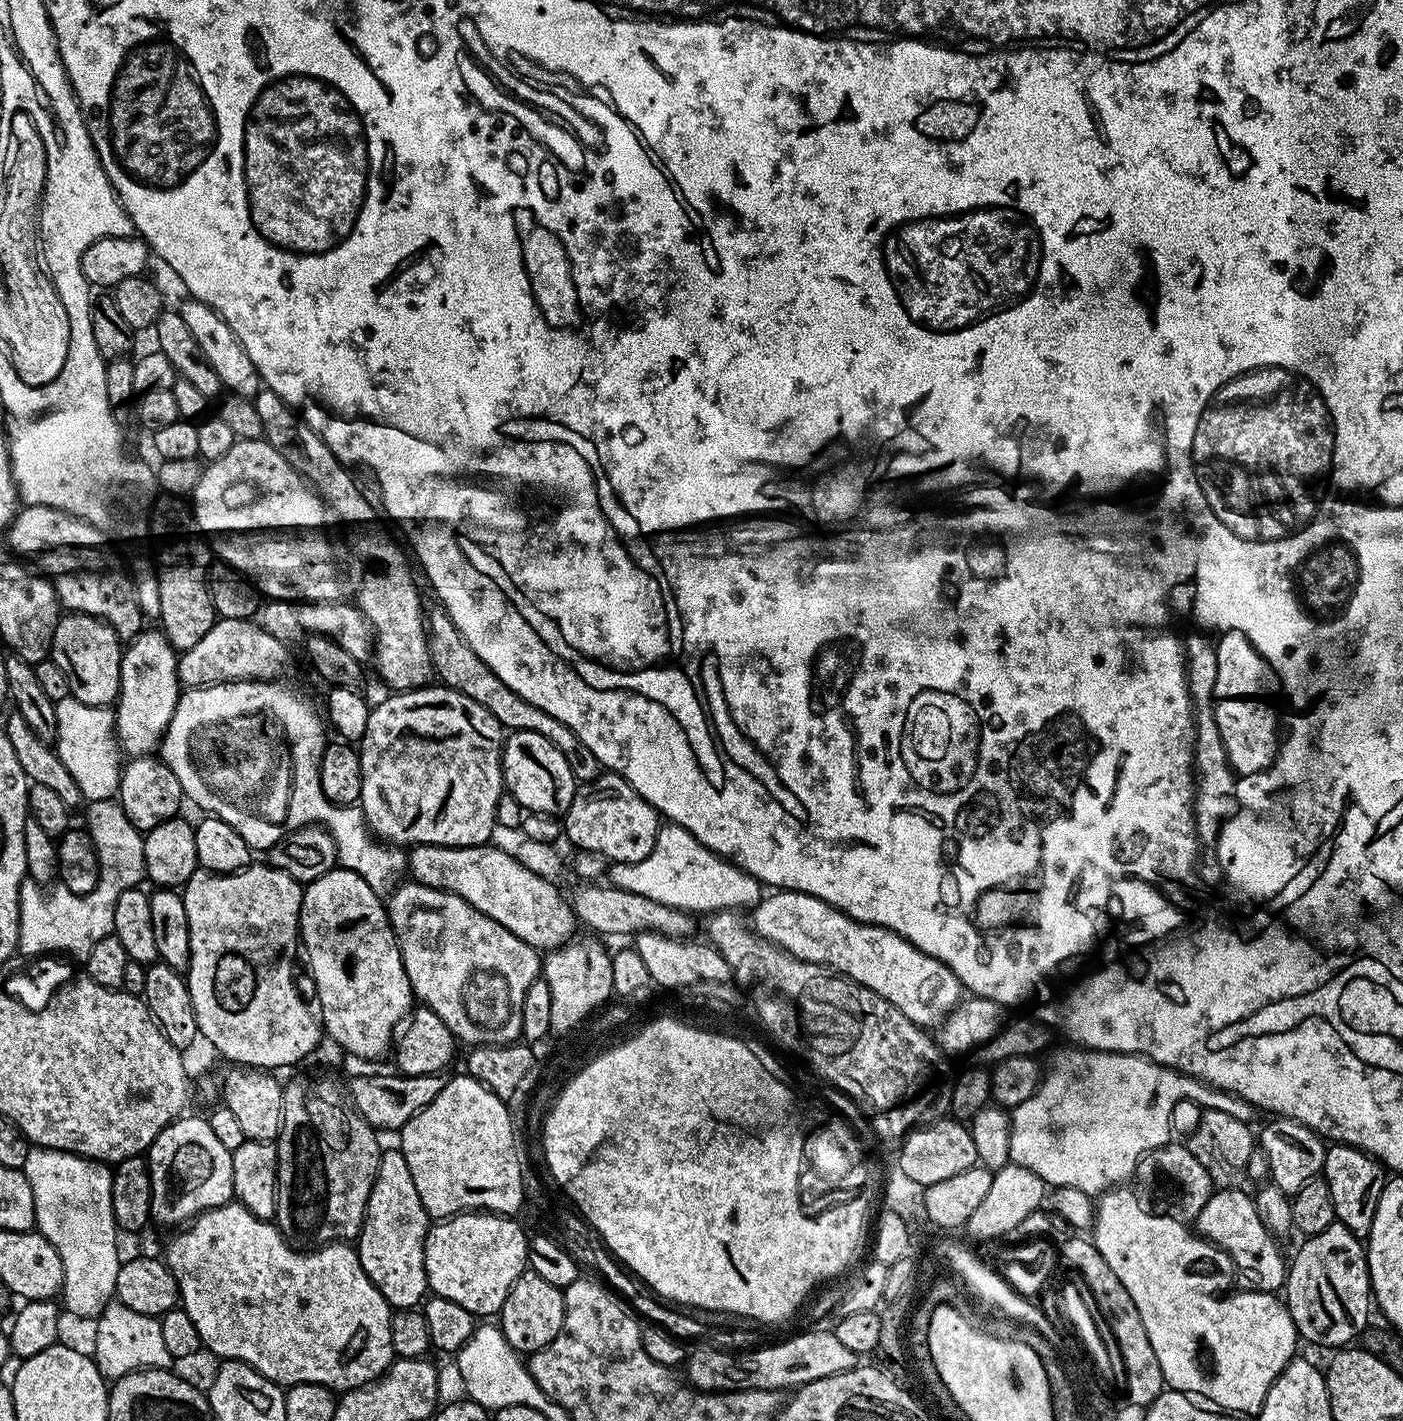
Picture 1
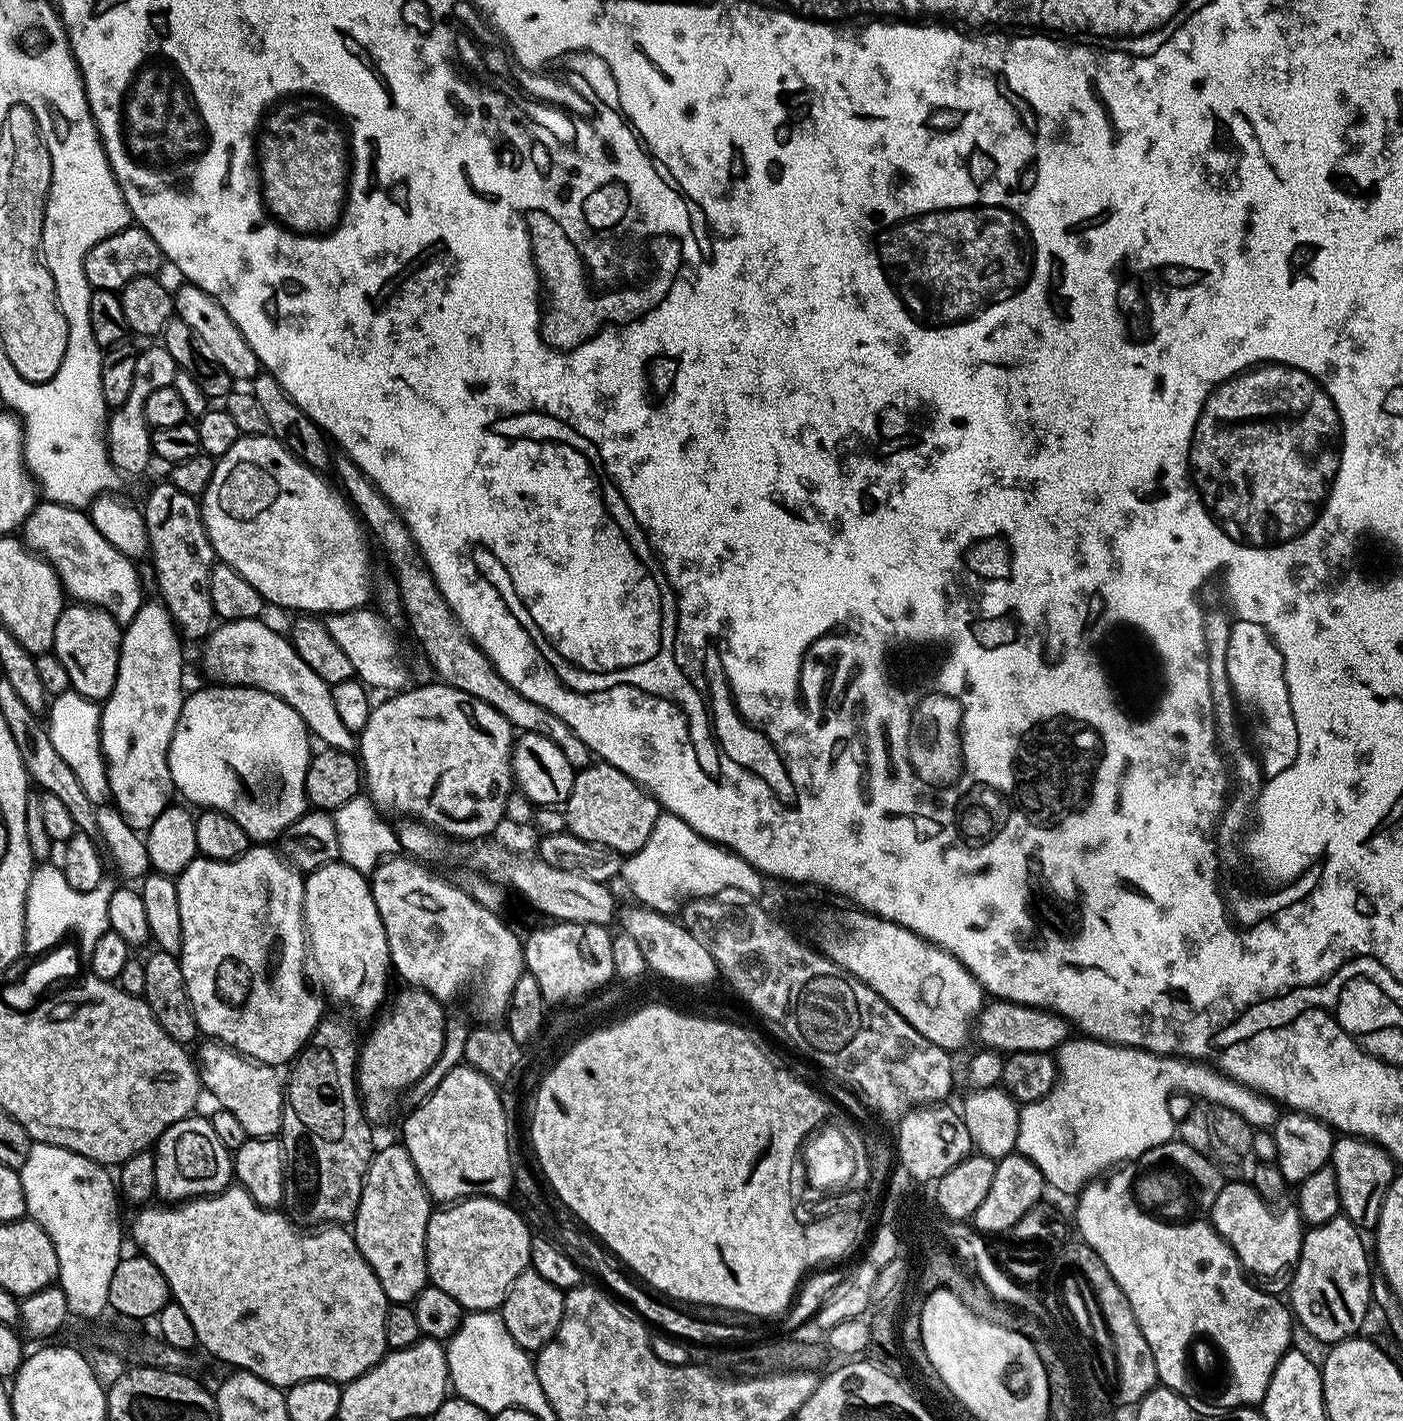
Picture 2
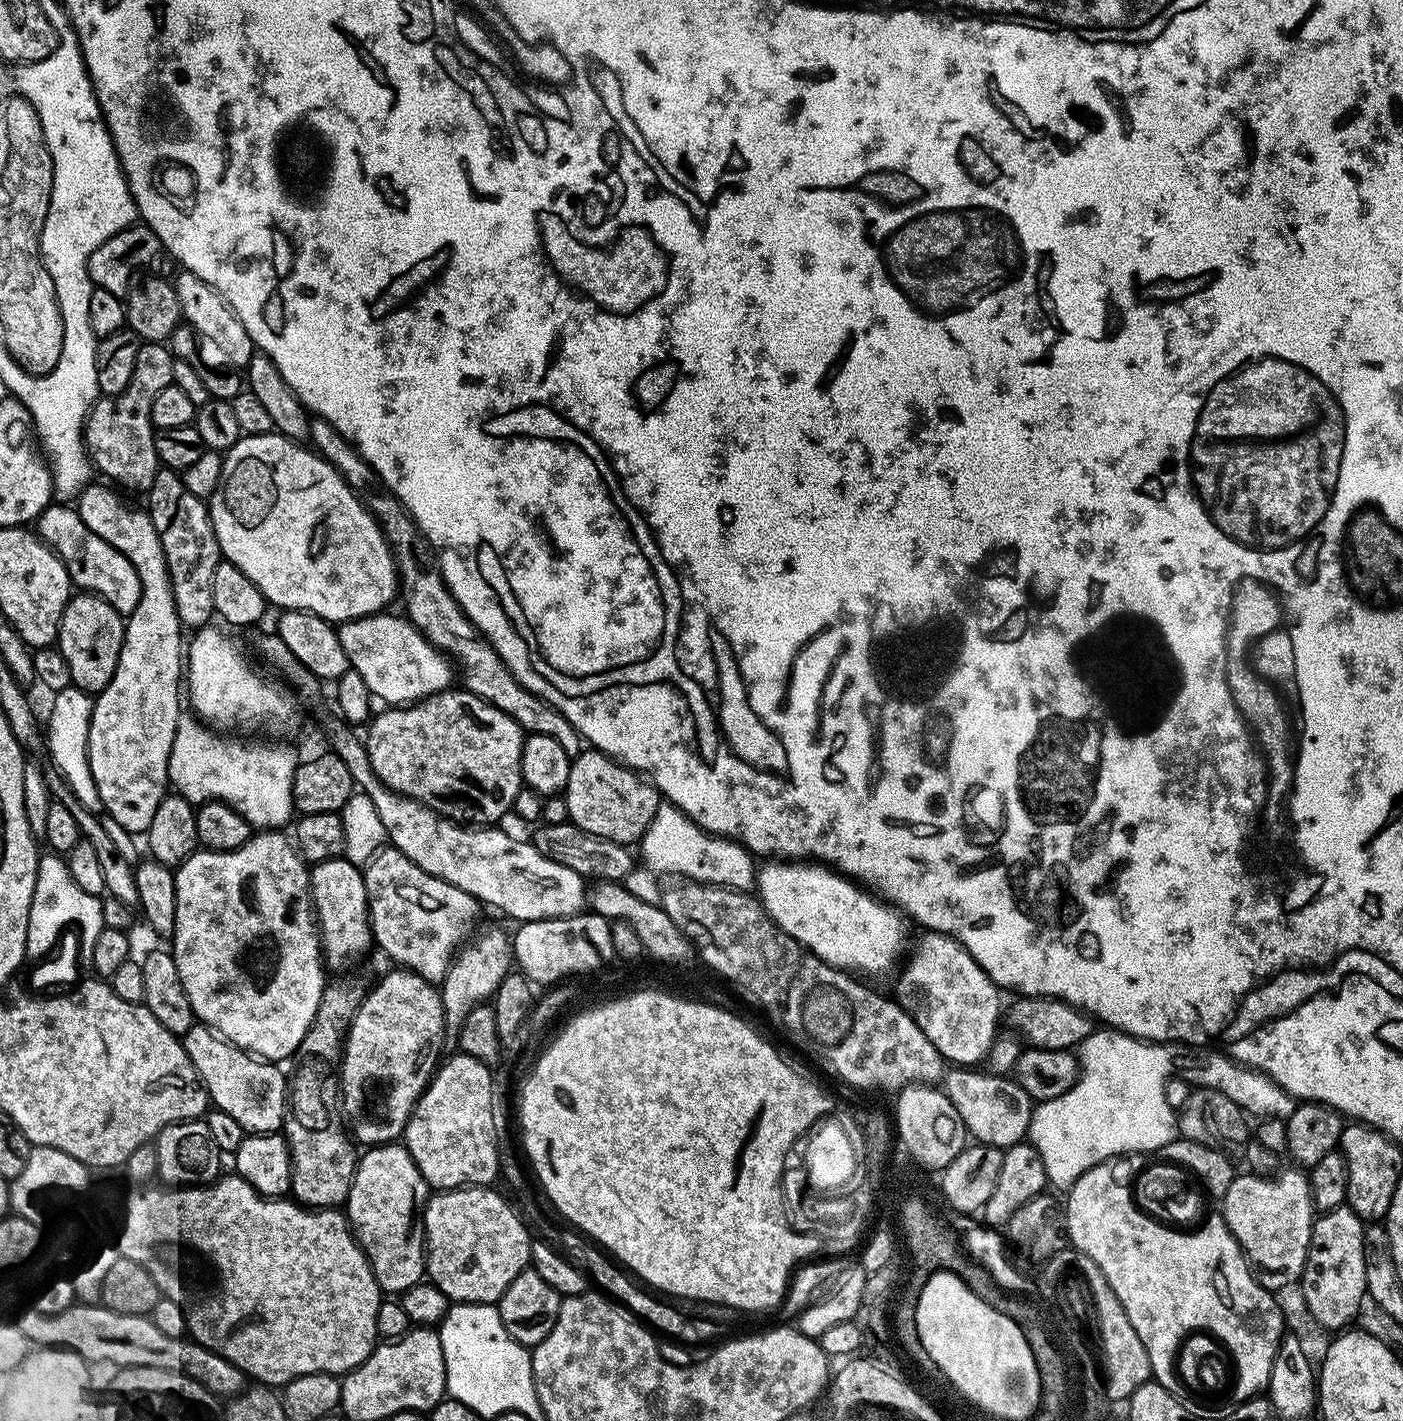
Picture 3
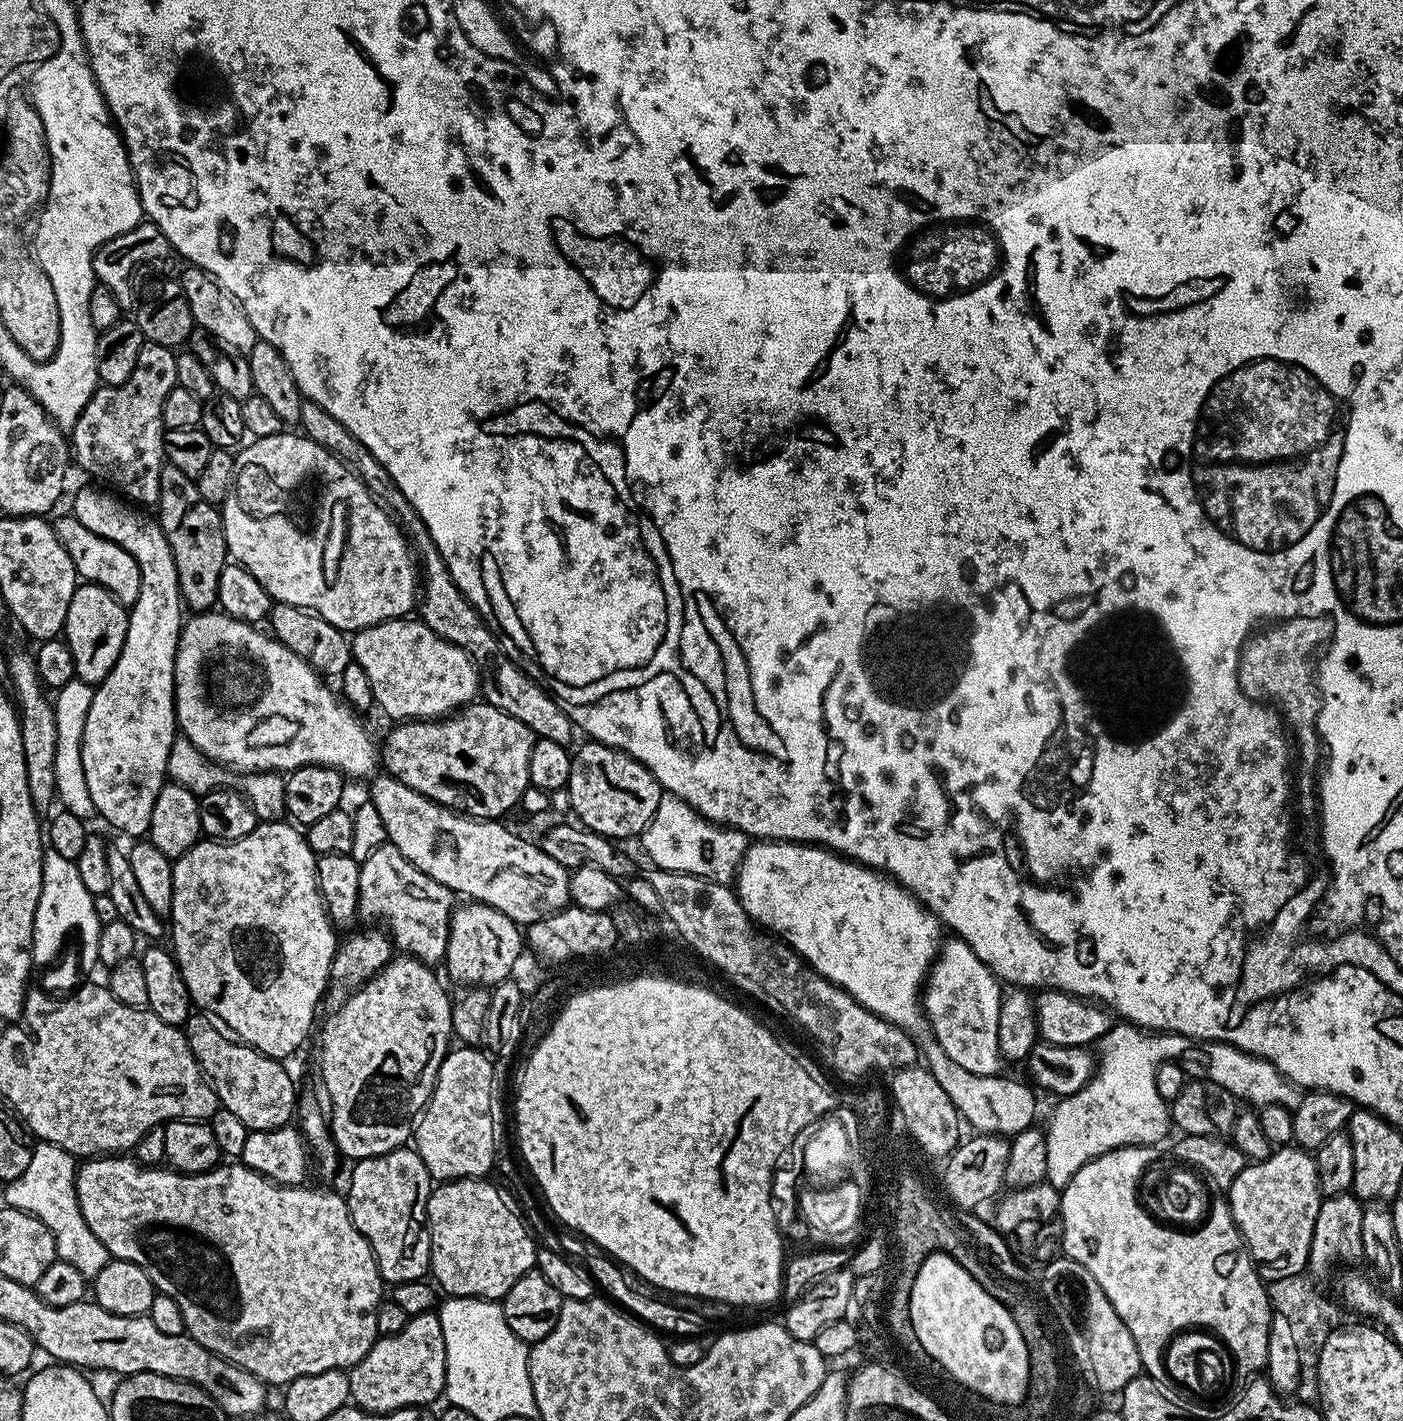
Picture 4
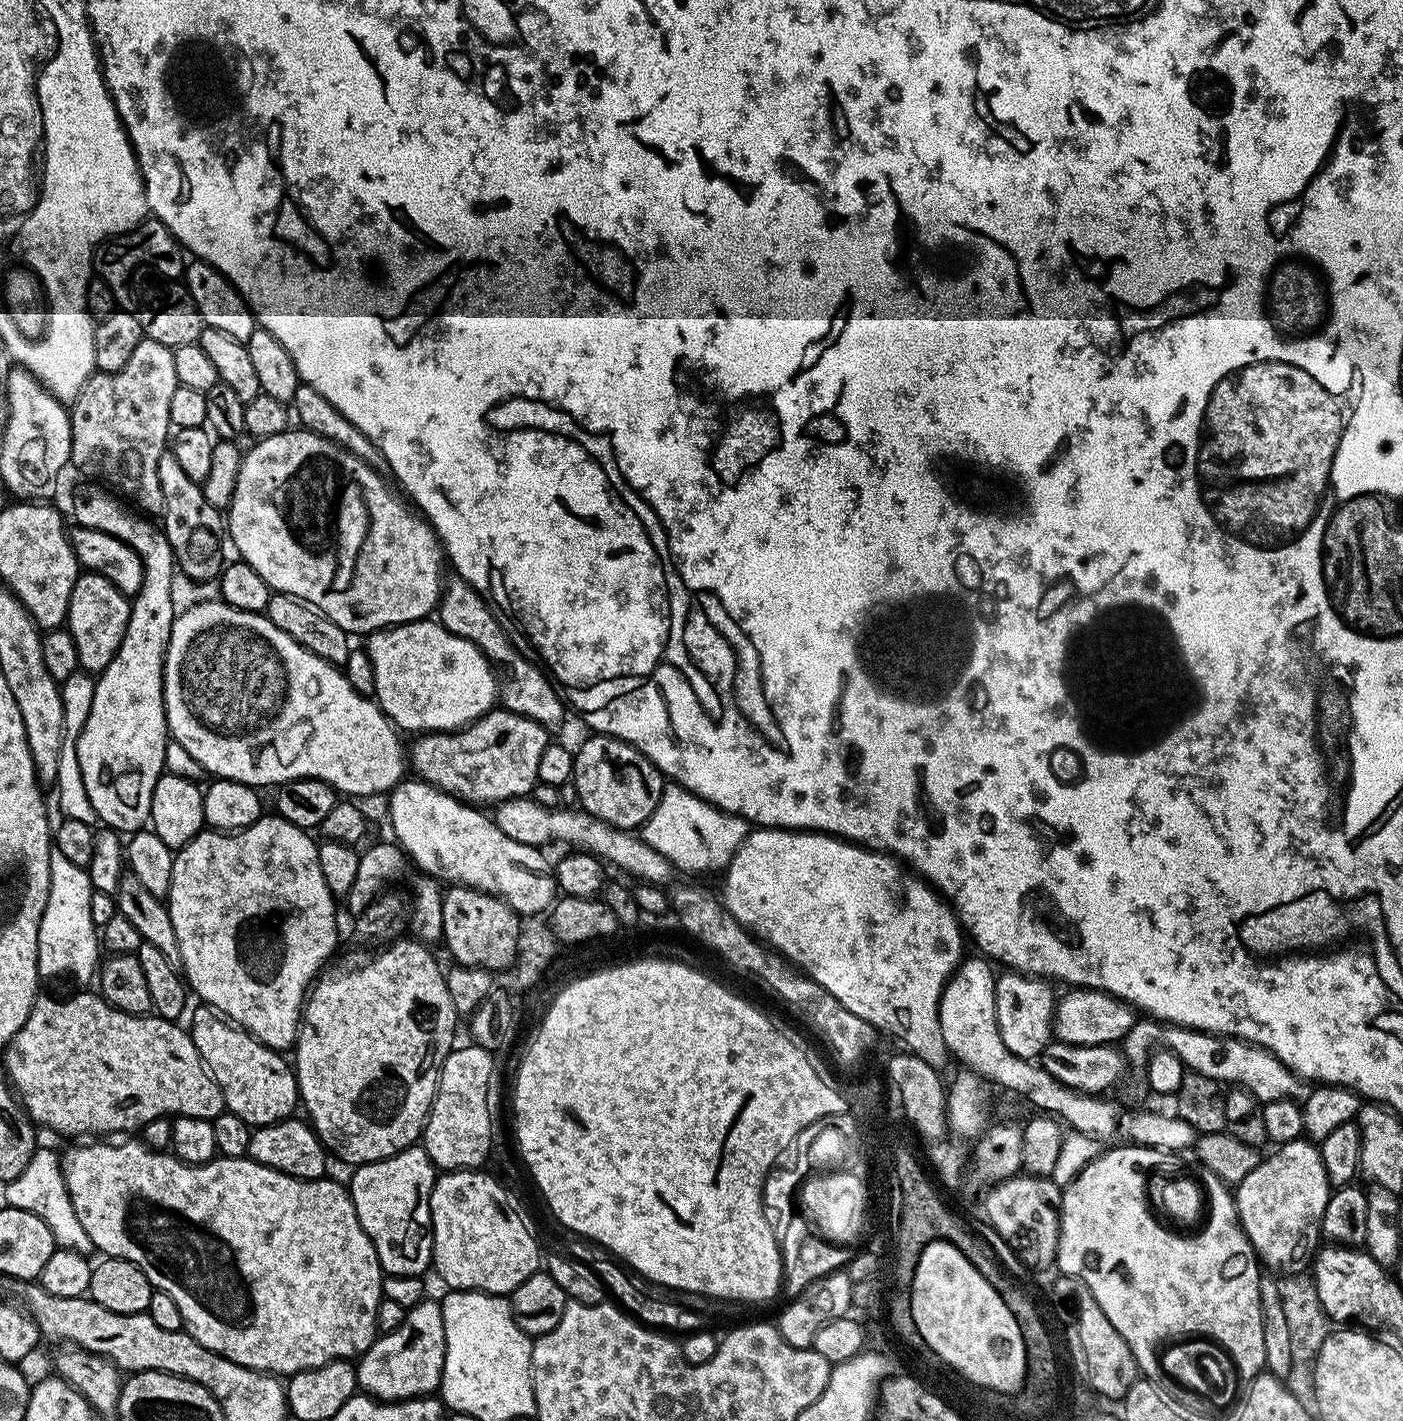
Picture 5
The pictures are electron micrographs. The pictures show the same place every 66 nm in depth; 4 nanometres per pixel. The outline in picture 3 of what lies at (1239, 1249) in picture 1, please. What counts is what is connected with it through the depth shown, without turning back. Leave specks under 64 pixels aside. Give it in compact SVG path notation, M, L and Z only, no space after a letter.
M1285 1167L1275 1173L1274 1178L1255 1174L1238 1174L1230 1182L1230 1190L1226 1190L1226 1194L1222 1197L1222 1204L1224 1204L1222 1215L1230 1234L1234 1234L1234 1238L1240 1244L1240 1249L1248 1258L1249 1265L1256 1270L1261 1268L1261 1272L1255 1273L1256 1281L1263 1288L1269 1290L1275 1290L1299 1281L1306 1266L1308 1247L1310 1246L1310 1234L1314 1219L1310 1186L1307 1175L1299 1167L1291 1167Z

